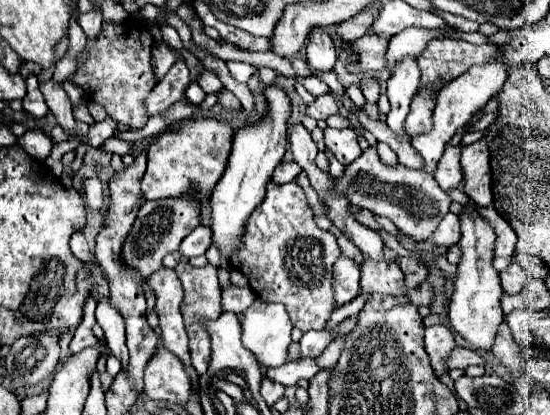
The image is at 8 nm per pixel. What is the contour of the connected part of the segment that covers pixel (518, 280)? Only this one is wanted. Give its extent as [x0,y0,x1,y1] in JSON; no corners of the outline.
[501,262,527,294]

